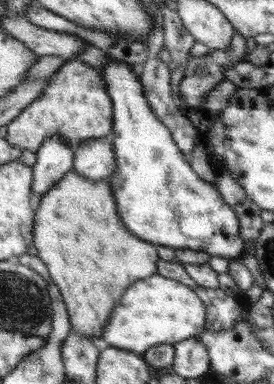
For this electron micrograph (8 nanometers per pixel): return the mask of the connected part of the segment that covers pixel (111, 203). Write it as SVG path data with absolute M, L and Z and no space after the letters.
M68 171L39 201L35 210L33 244L38 249L42 262L48 268L50 278L59 288L70 318L71 333L97 343L114 307L120 303L120 296L137 280L156 274L159 261L156 247L150 242L134 236L121 222L117 204L109 179L92 181L74 171Z

